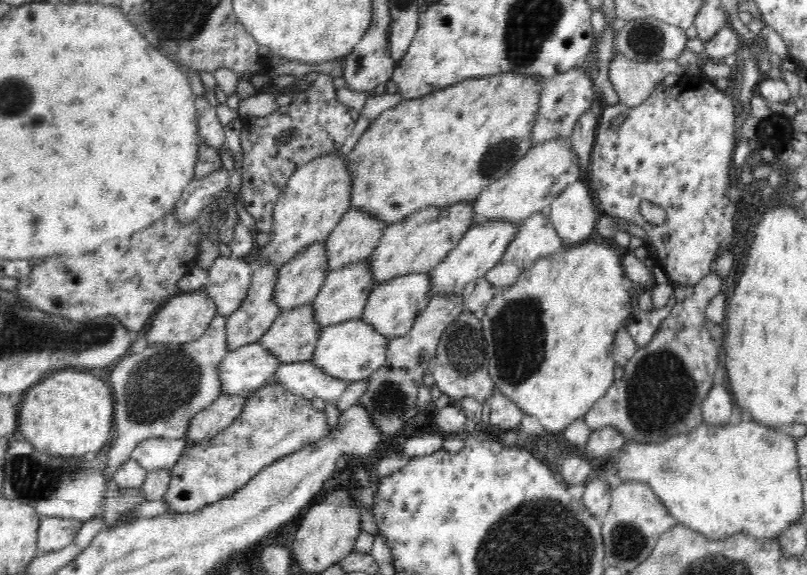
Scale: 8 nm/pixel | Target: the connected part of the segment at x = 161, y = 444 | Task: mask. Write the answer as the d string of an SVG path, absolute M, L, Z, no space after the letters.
M152 437L138 443L130 458L138 461L146 472L171 469L182 455L185 439Z

